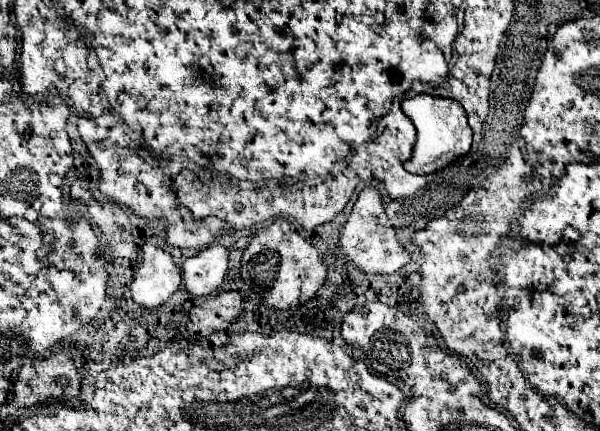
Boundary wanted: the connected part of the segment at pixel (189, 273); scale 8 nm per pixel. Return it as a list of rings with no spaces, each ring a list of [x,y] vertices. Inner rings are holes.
[[[212,244],[182,264],[182,280],[190,294],[204,296],[216,292],[228,270],[228,248]]]

